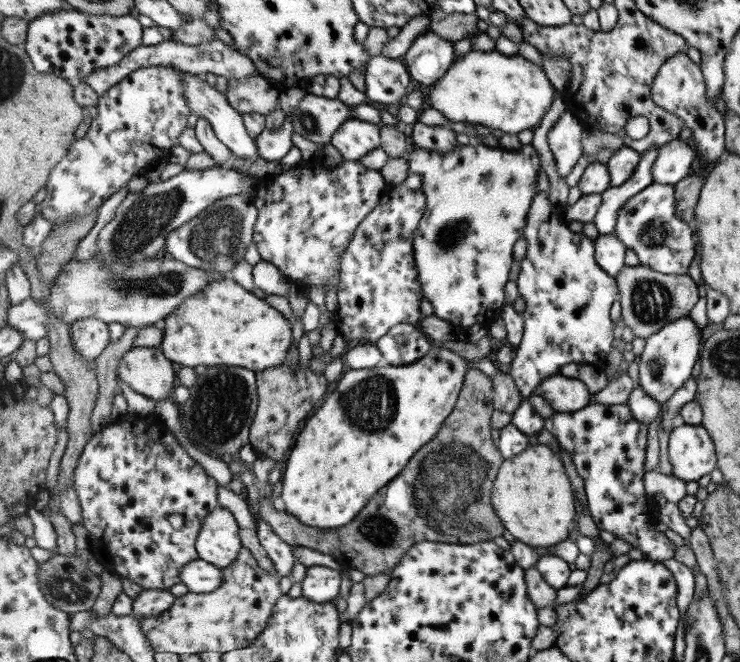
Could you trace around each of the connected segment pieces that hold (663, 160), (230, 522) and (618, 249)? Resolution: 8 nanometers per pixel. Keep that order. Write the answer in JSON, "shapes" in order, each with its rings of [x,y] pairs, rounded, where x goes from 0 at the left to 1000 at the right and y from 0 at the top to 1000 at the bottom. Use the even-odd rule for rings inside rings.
{"shapes":[[[[918,207],[893,222],[888,245],[882,251],[884,275],[911,279],[920,275],[931,266],[939,236],[939,227]]],[[[297,764],[288,770],[266,813],[270,844],[303,861],[316,853],[328,828],[323,801],[323,792],[312,770]]],[[[809,353],[804,369],[808,400],[834,421],[845,405],[849,372],[830,353]]]]}

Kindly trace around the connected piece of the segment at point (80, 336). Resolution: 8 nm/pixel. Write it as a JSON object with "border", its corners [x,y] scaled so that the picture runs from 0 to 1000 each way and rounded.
{"border":[[[134,480],[104,483],[95,500],[100,524],[119,542],[132,544],[151,518],[149,491]]]}

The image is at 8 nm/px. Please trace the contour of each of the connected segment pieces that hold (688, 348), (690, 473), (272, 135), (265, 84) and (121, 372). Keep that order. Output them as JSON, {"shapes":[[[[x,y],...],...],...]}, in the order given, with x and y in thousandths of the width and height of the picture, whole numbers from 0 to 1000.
{"shapes":[[[[918,480],[912,486],[904,486],[899,495],[885,502],[874,512],[869,535],[864,536],[864,574],[869,589],[888,603],[895,612],[912,598],[912,592],[920,588],[923,577],[931,568],[931,559],[936,556],[939,544],[947,538],[946,527],[947,498],[934,480]]],[[[920,639],[904,659],[903,696],[908,702],[908,715],[915,722],[923,722],[924,728],[945,725],[947,719],[958,716],[966,705],[966,689],[964,686],[964,671],[959,656],[946,642],[928,642]]],[[[388,180],[376,195],[359,193],[345,211],[350,222],[350,236],[354,243],[380,242],[397,222],[393,215],[396,205],[396,183]]],[[[350,107],[345,113],[334,122],[308,122],[305,145],[311,150],[312,159],[328,172],[349,169],[361,175],[377,162],[378,139],[374,139],[366,121],[355,116]]],[[[178,526],[174,533],[158,550],[159,571],[166,574],[182,591],[200,598],[207,604],[226,604],[241,583],[241,551],[223,538],[218,526]]]]}

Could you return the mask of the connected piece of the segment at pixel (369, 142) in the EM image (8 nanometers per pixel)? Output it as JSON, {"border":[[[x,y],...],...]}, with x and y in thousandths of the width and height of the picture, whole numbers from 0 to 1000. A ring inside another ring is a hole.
{"border":[[[478,178],[466,183],[447,208],[447,218],[466,243],[485,243],[504,224],[515,222],[515,216],[515,190]]]}

